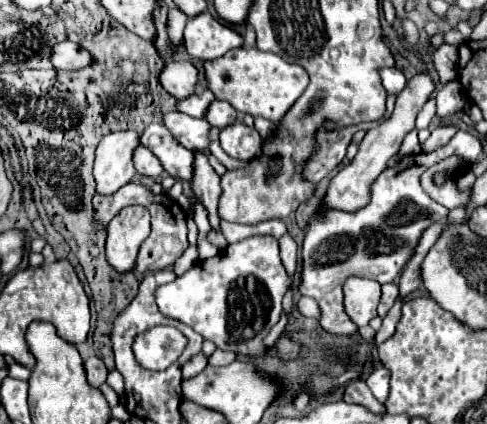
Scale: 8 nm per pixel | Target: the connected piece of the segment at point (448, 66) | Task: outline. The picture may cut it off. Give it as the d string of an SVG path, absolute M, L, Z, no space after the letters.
M441 44L433 54L433 66L437 70L441 84L455 80L457 78L457 46Z

